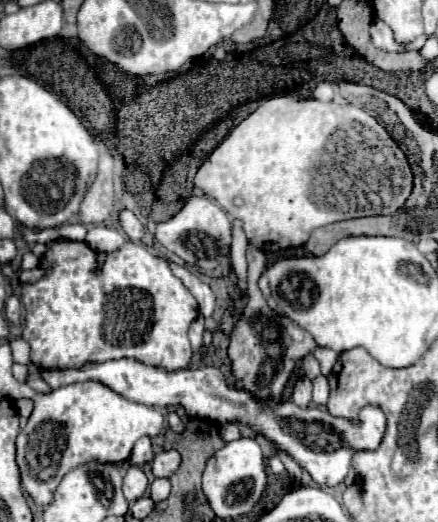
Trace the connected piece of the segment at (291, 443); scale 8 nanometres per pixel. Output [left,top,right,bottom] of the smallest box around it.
[42,359,386,487]

